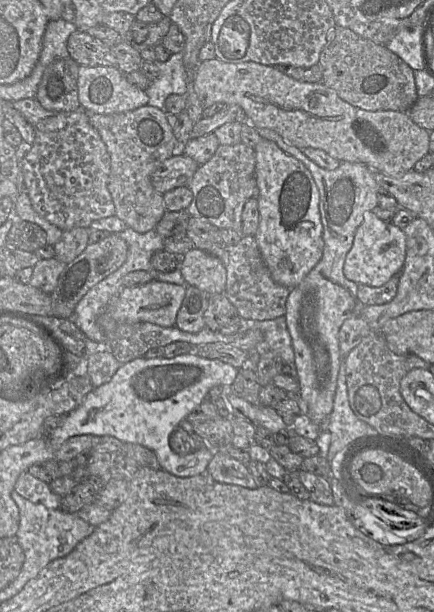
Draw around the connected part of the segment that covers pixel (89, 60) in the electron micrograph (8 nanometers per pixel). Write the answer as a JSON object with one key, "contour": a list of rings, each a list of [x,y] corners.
{"contour":[[[76,30],[67,40],[69,56],[80,66],[115,67],[116,58],[112,47],[84,31]]]}

